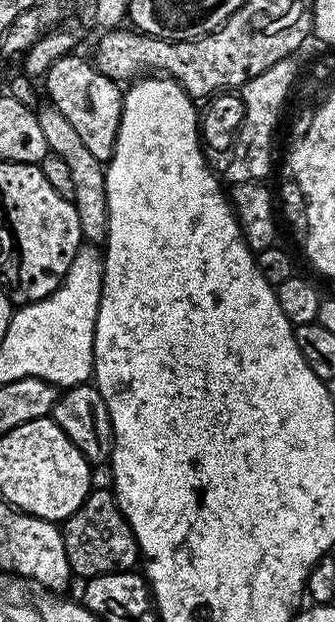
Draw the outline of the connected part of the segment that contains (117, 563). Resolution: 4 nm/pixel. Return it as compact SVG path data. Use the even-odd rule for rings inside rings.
M91 489L84 504L80 504L80 508L76 508L76 512L72 512L72 516L61 523L60 529L70 569L77 577L79 574L82 580L89 580L101 574L117 574L119 570L134 570L137 567L137 562L139 565L138 541L128 524L128 520L123 516L121 508L118 507L118 501L114 499L113 489Z

